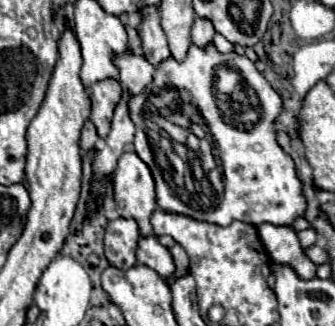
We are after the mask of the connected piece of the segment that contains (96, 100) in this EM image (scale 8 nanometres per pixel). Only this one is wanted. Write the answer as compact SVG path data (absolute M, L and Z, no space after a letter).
M104 79L94 83L94 87L90 87L92 111L90 111L89 120L96 125L98 135L102 139L106 139L106 135L110 133L110 121L112 121L114 107L120 99L120 93L122 93L122 87L114 79Z

